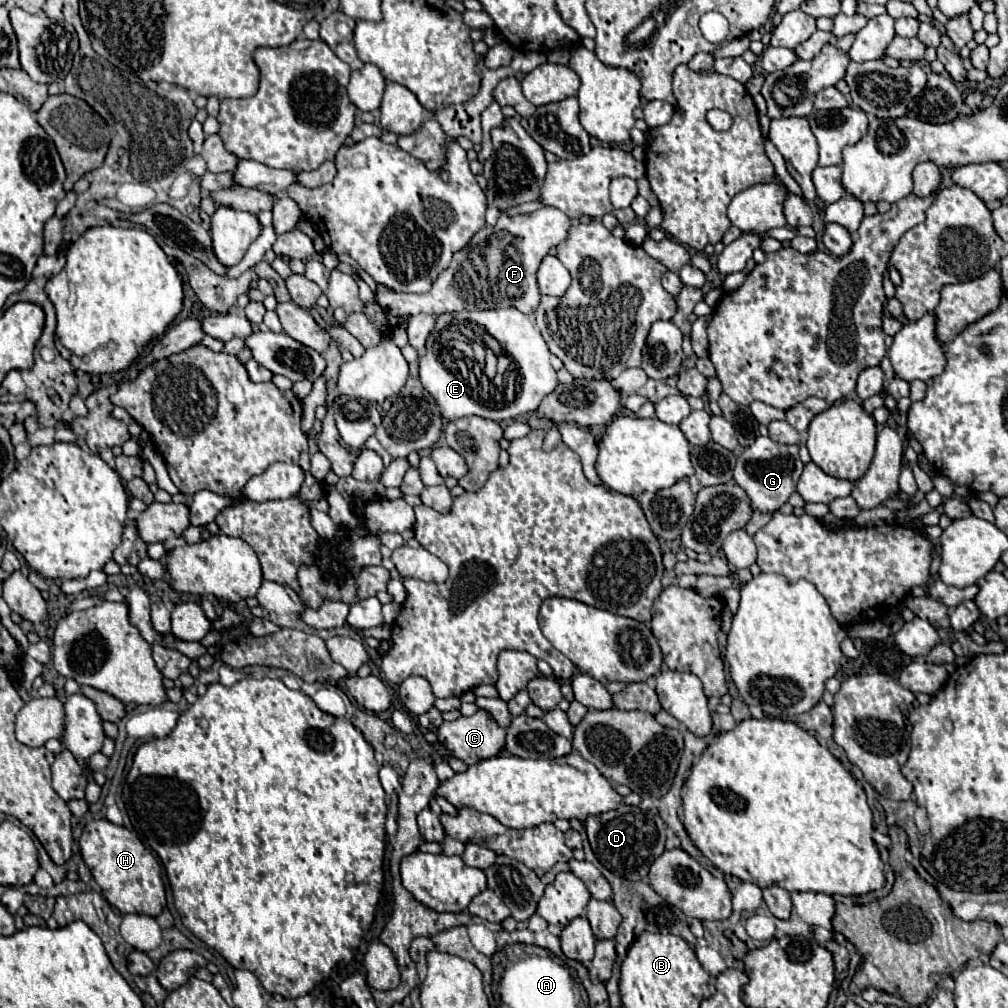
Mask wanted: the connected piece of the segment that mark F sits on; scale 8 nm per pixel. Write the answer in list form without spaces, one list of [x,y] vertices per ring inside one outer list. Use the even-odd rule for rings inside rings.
[[[542,207],[526,215],[502,215],[494,227],[480,229],[470,243],[452,257],[450,267],[438,275],[428,293],[396,293],[386,285],[378,285],[376,301],[392,315],[416,315],[420,311],[442,315],[446,311],[486,311],[490,307],[516,307],[524,315],[530,315],[538,309],[542,297],[536,281],[538,265],[550,247],[566,239],[568,229],[570,217],[556,207]]]

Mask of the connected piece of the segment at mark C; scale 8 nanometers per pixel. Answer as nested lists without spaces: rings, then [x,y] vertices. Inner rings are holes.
[[[478,709],[472,717],[460,717],[456,721],[444,721],[438,729],[438,741],[446,743],[446,747],[450,751],[454,751],[454,755],[458,759],[462,759],[466,765],[474,765],[482,759],[496,757],[504,749],[504,745],[506,745],[506,727],[498,725],[488,711]]]

